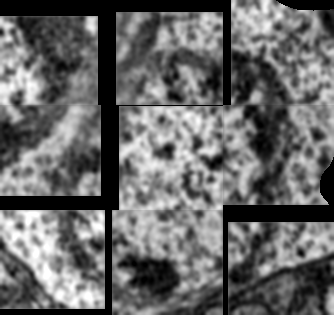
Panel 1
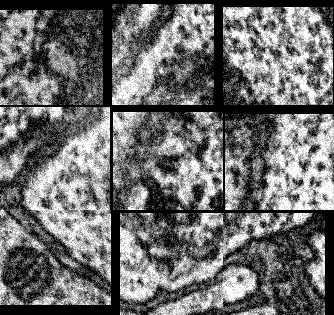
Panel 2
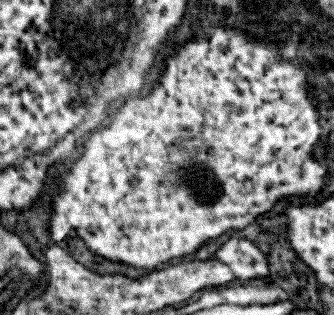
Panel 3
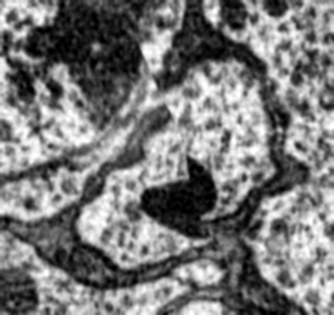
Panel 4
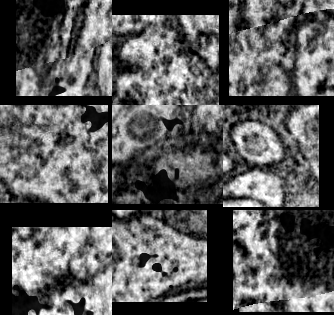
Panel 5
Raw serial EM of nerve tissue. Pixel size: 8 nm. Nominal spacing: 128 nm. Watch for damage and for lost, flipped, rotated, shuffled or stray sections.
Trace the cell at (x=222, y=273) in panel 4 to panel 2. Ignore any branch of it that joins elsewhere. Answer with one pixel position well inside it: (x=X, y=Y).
(x=237, y=283)

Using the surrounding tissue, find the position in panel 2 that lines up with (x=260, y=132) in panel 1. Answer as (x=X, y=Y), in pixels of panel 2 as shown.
(x=283, y=123)

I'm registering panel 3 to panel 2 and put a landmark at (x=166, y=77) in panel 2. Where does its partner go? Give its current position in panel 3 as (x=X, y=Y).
(x=169, y=84)

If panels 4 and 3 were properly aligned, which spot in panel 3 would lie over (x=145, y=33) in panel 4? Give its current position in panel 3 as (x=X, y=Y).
(x=145, y=58)

